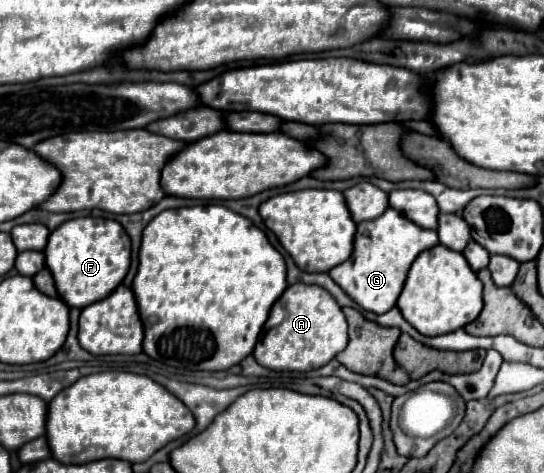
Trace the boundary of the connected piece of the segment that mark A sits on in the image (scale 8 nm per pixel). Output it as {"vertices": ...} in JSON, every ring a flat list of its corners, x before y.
{"vertices":[[294,283,274,303,262,327,260,341,254,347,254,357,262,367,274,371,310,371,326,365,346,343,346,319,334,297,318,285]]}

